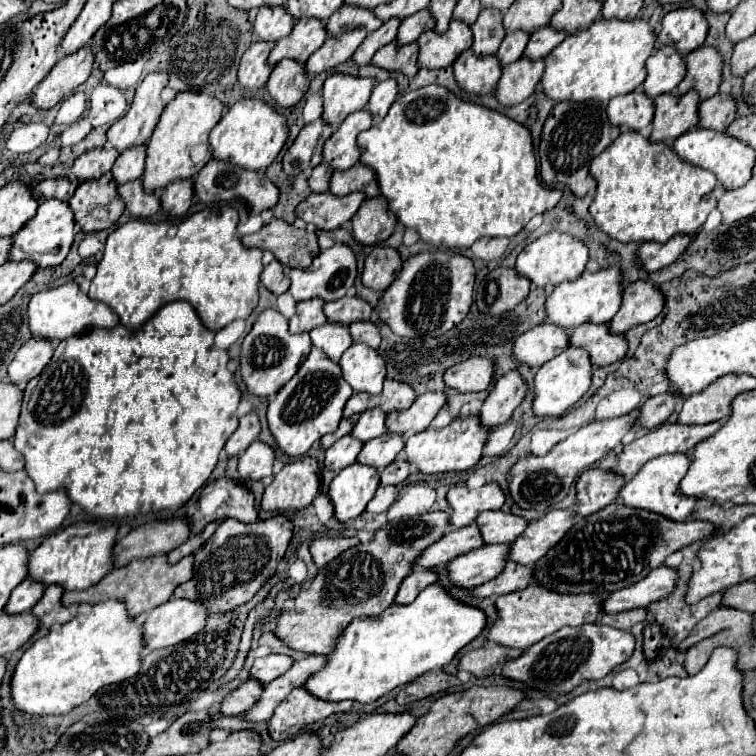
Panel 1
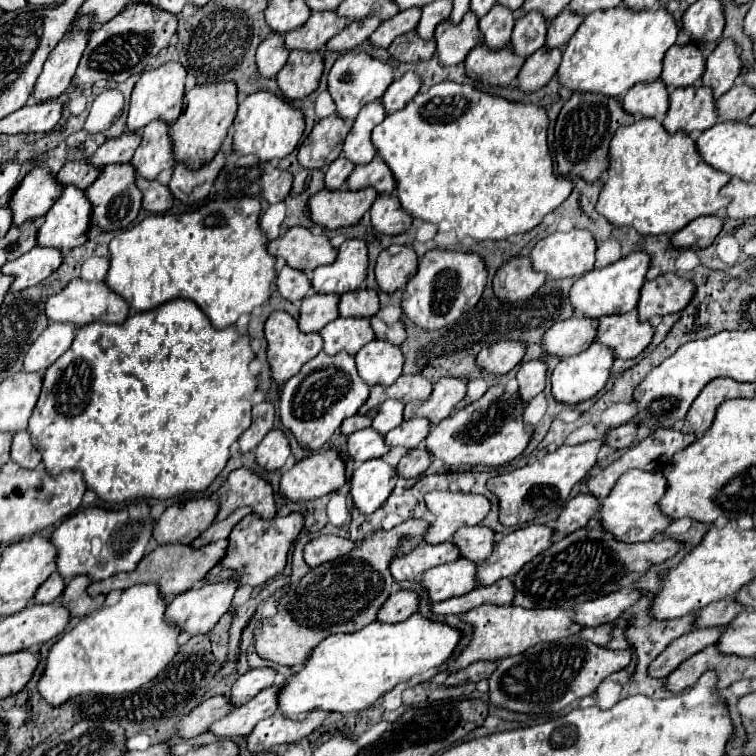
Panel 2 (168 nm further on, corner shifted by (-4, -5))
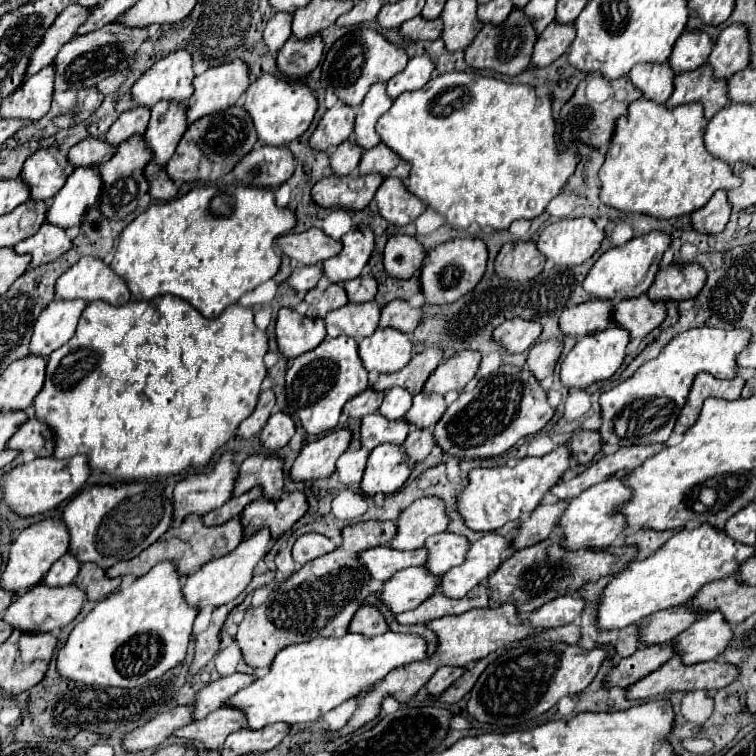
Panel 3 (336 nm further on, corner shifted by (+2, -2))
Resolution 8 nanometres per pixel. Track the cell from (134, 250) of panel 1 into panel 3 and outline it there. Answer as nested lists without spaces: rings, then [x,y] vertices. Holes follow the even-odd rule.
[[[235,184],[235,200],[231,206],[223,202],[217,206],[219,200],[219,186],[195,186],[185,196],[151,204],[149,210],[139,214],[123,232],[117,244],[115,258],[111,268],[127,280],[131,294],[137,300],[149,300],[161,294],[173,294],[187,300],[193,308],[197,308],[203,316],[215,318],[233,302],[253,290],[255,286],[271,280],[279,266],[281,256],[275,252],[275,238],[289,232],[297,224],[297,216],[289,208],[281,208],[275,202],[275,188],[249,188],[245,184]]]

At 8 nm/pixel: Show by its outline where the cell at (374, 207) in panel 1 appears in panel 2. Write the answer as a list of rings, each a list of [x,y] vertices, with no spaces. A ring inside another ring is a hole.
[[[377,195],[375,203],[369,209],[371,215],[371,225],[375,231],[383,235],[399,235],[405,233],[413,219],[401,209],[399,201],[395,195]]]

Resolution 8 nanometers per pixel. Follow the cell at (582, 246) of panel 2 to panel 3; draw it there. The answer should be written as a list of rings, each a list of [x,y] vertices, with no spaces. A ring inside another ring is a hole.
[[[581,216],[549,224],[537,240],[537,248],[555,264],[573,266],[591,258],[603,240],[605,230],[597,228],[591,218]]]

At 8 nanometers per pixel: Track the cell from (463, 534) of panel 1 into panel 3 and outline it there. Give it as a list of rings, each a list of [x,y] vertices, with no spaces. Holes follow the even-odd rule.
[[[377,546],[363,550],[359,554],[359,562],[365,566],[365,570],[371,574],[373,580],[385,582],[391,578],[397,570],[409,568],[409,566],[423,566],[427,556],[427,550],[409,550],[409,552],[399,552],[391,550],[389,546]]]

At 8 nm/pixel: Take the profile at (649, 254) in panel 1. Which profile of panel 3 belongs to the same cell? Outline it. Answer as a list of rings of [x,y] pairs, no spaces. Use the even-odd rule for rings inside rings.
[[[717,190],[717,194],[713,194],[713,198],[701,210],[697,210],[697,214],[691,214],[693,228],[703,234],[719,234],[729,222],[731,210],[733,208],[729,206],[727,192]]]

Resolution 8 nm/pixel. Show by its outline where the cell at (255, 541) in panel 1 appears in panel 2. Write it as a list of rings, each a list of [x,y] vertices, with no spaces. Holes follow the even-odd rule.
[[[253,513],[243,517],[229,535],[229,547],[227,547],[223,561],[219,561],[219,565],[215,565],[199,585],[227,581],[227,579],[235,581],[239,587],[265,585],[267,581],[271,581],[273,577],[277,577],[285,569],[289,549],[293,547],[293,541],[297,539],[301,529],[303,529],[303,515],[301,513],[289,513],[285,517],[273,517],[267,521],[259,519]]]

